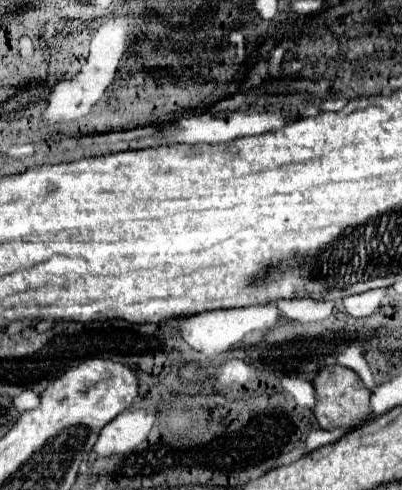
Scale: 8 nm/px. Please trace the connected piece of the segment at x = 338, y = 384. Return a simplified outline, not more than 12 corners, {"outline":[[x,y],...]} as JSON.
{"outline":[[349,367],[319,369],[313,415],[321,429],[357,427],[371,391]]}

